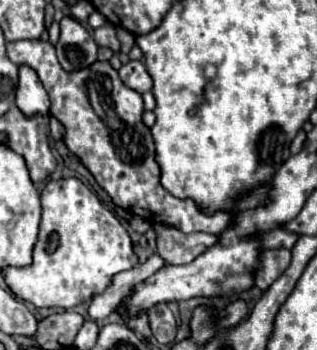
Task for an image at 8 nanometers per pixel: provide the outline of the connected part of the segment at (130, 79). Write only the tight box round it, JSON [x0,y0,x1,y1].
[119,60,153,94]

